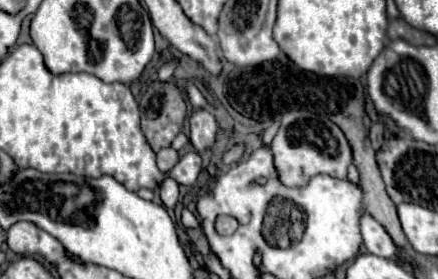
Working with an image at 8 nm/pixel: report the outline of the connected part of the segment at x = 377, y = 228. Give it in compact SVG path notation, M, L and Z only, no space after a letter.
M371 215L361 217L361 235L369 253L381 255L383 259L393 259L393 261L399 257L397 245L389 237L389 233L381 227L381 223L377 223Z

